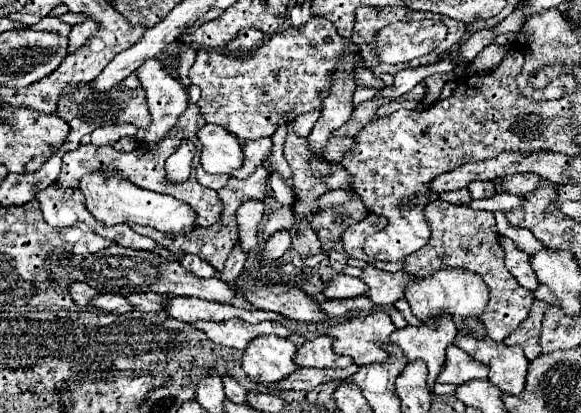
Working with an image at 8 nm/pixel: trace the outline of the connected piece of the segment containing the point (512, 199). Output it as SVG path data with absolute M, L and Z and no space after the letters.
M496 193L492 198L489 199L473 199L469 206L474 210L487 210L492 212L502 210L502 212L506 213L520 207L521 204L521 199L515 195Z

